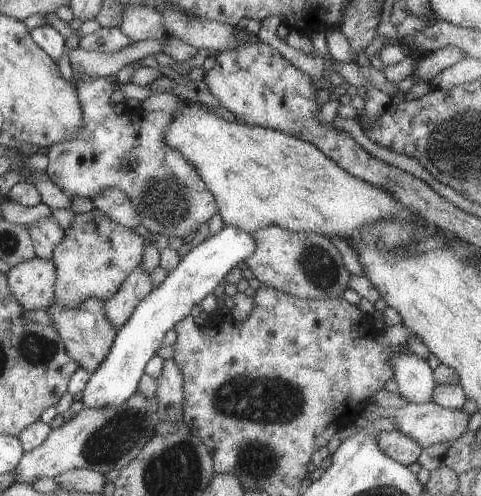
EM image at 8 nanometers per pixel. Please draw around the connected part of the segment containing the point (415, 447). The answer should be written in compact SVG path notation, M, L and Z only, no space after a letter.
M400 431L381 432L377 435L377 439L379 447L391 459L407 467L417 462L423 449L423 446L418 444L417 440L412 440Z

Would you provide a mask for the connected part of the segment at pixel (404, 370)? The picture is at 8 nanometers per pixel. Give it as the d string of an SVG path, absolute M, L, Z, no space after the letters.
M402 351L390 357L389 365L399 388L398 393L403 398L410 403L425 403L431 400L437 384L426 359L416 353Z

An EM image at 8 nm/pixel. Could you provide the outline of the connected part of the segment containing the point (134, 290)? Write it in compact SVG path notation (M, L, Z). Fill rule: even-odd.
M141 266L136 267L120 285L118 292L104 302L106 316L116 329L130 318L138 303L154 289L149 274Z

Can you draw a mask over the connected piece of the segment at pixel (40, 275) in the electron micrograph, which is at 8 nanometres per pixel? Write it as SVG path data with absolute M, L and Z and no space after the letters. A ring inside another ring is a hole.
M38 256L13 266L7 273L9 289L26 309L47 309L56 302L56 265Z

